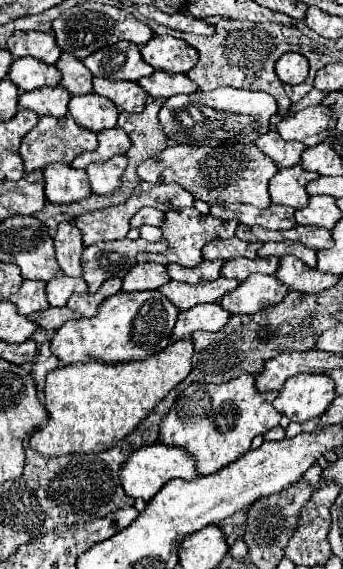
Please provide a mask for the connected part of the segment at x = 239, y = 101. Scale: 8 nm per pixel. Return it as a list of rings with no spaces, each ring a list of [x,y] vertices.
[[[220,87],[214,91],[196,91],[190,95],[176,95],[168,99],[160,109],[160,123],[164,133],[172,143],[188,145],[220,145],[222,141],[230,143],[254,143],[262,133],[270,131],[270,119],[276,115],[276,101],[272,95],[262,91],[242,91],[232,87]]]

